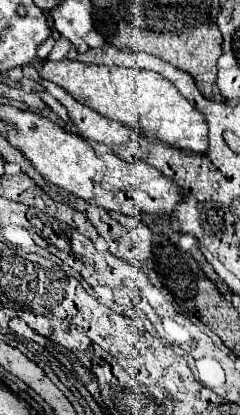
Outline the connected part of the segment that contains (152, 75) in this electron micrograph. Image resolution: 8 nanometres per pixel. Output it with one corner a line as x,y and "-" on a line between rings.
45,61
39,75
57,83
79,103
95,109
107,119
115,119
135,131
145,131
157,137
161,143
175,149
189,149
193,153
207,153
207,123
203,115
187,103
187,99
159,73
143,69
117,69
85,65
79,61

